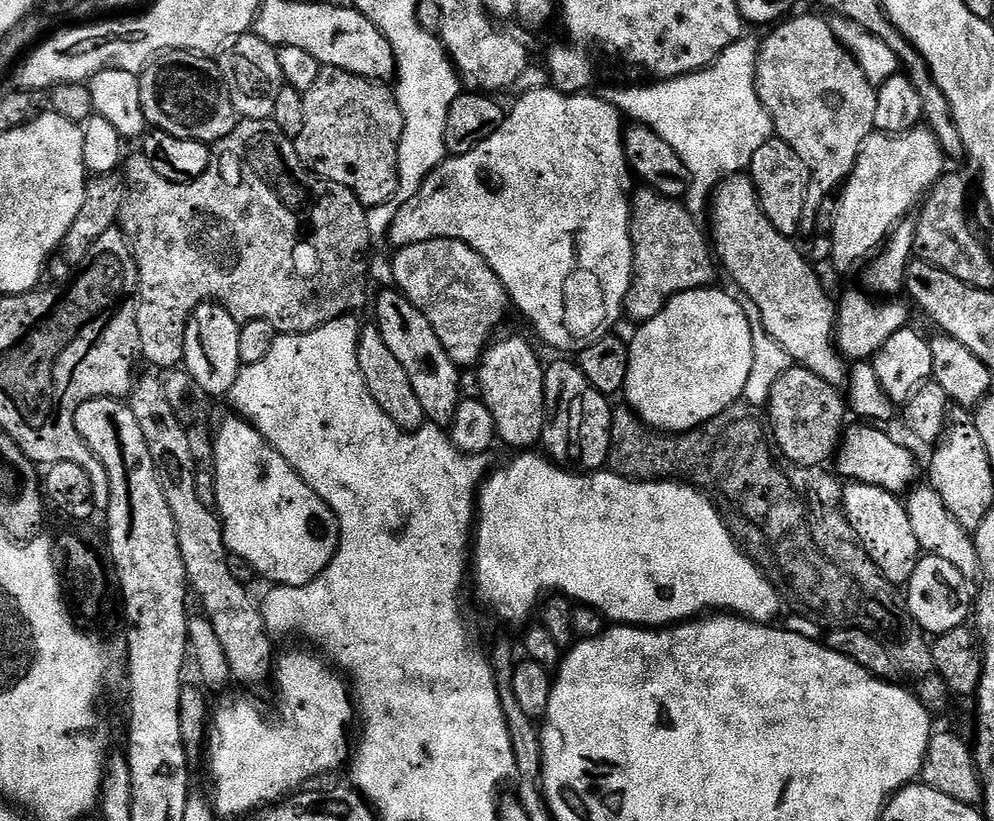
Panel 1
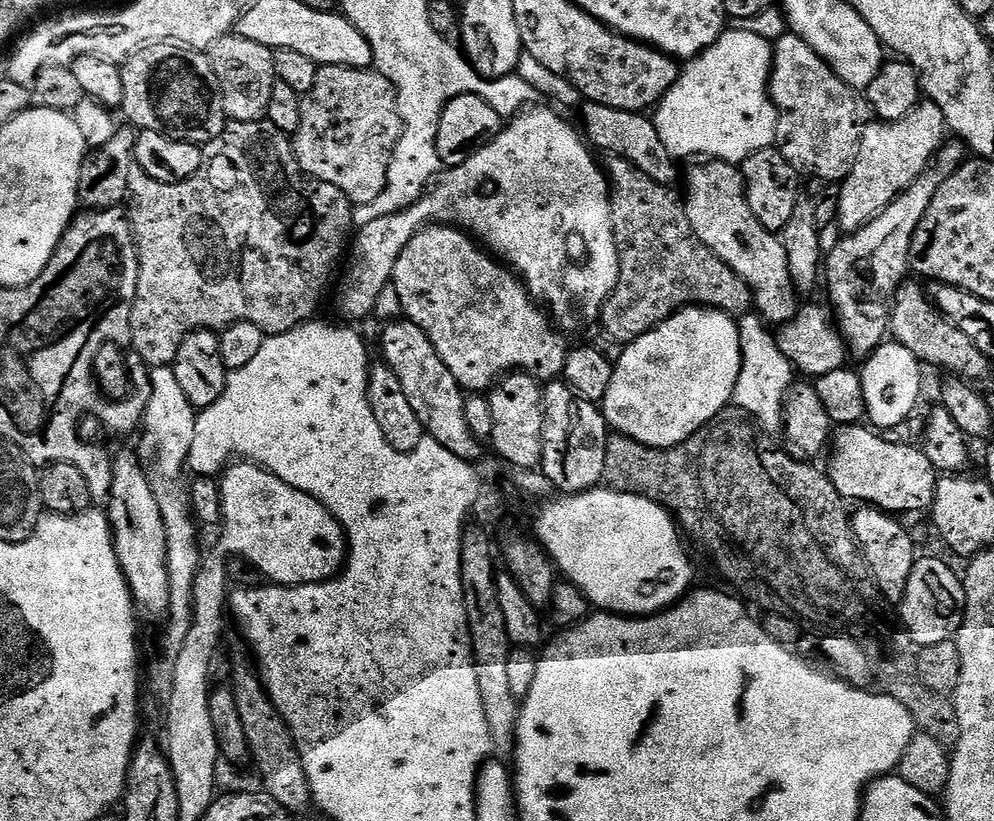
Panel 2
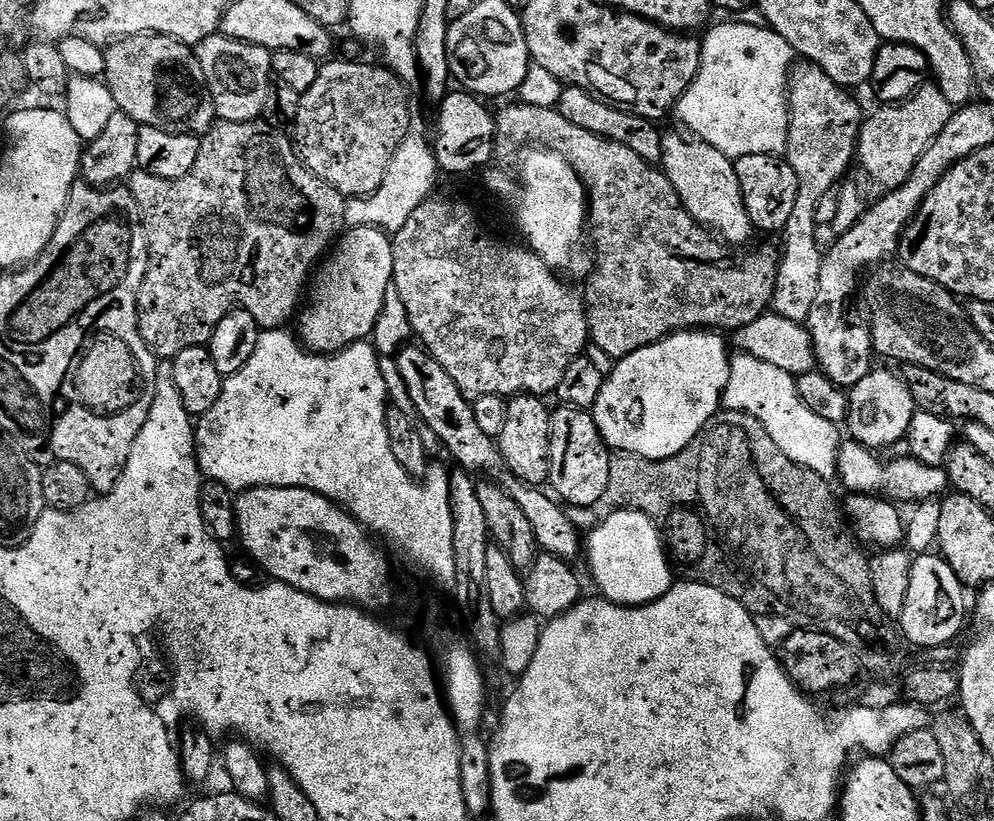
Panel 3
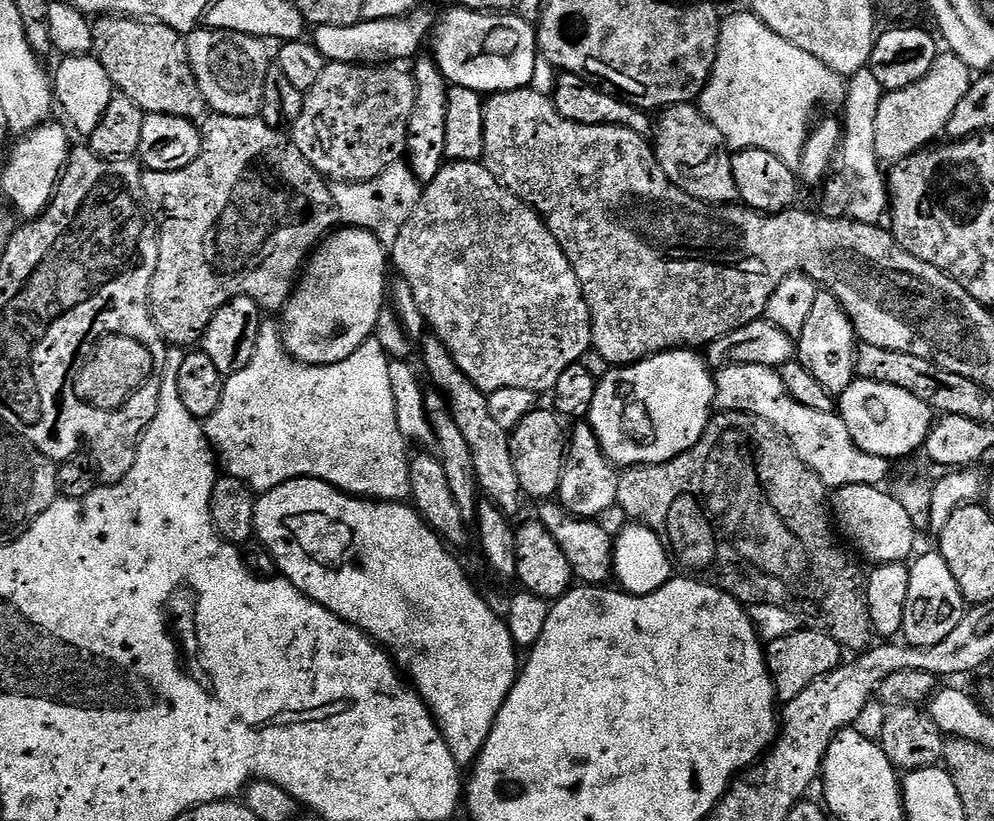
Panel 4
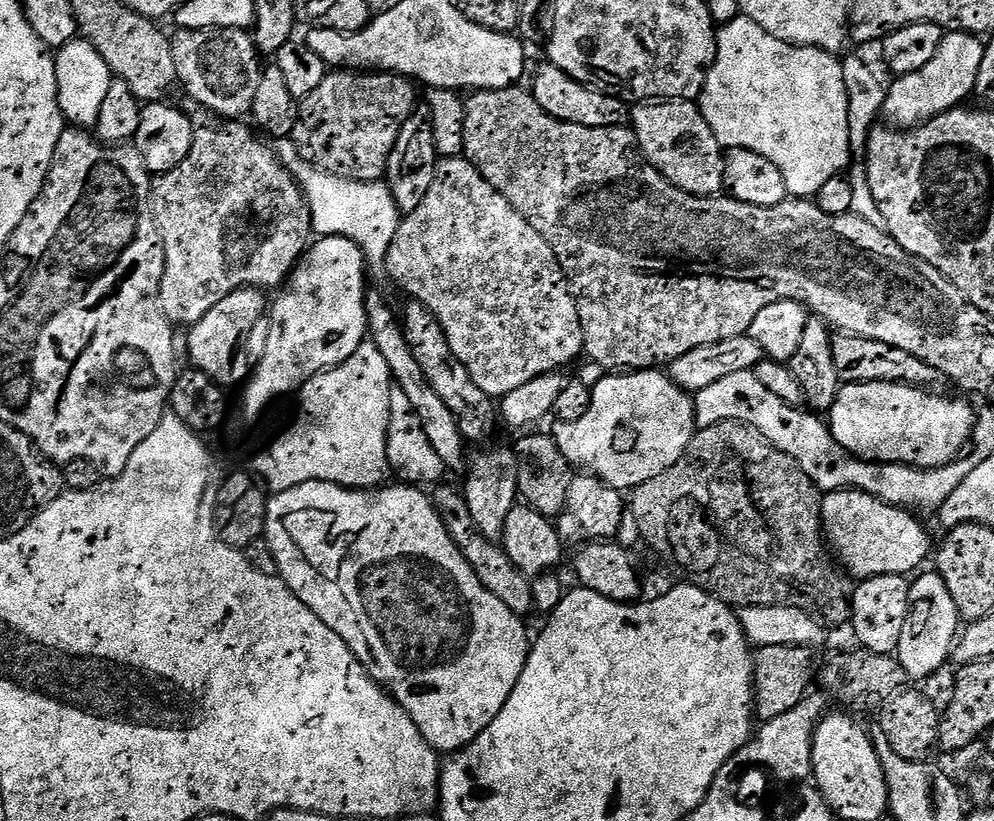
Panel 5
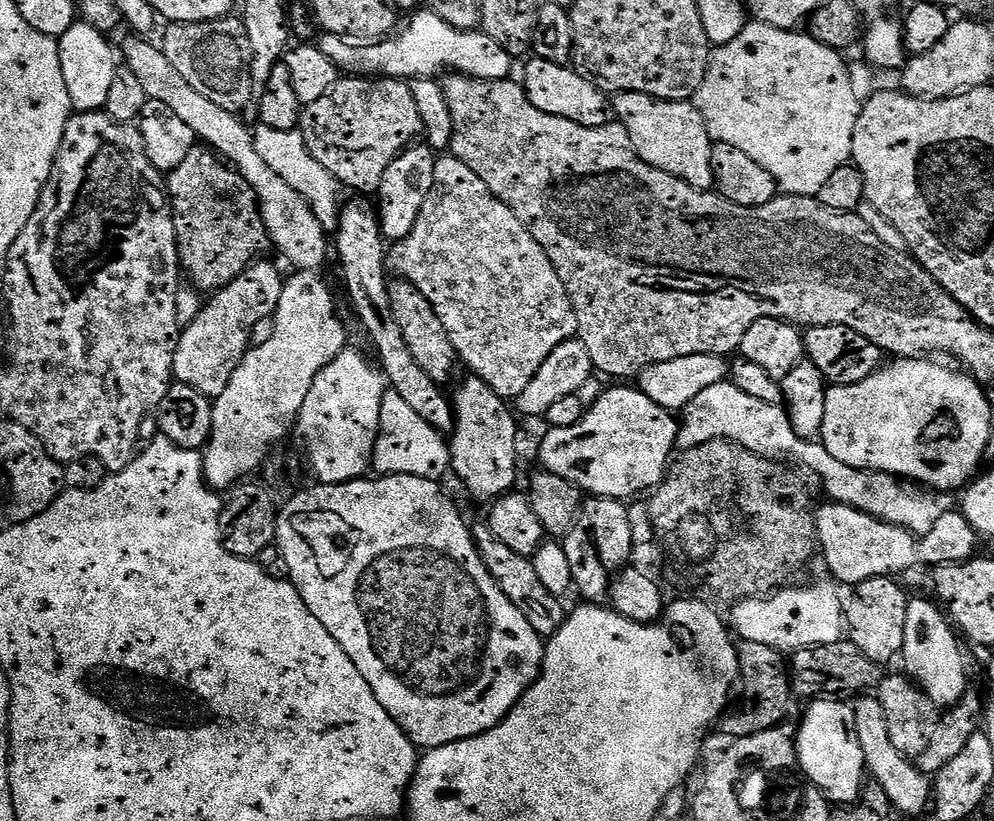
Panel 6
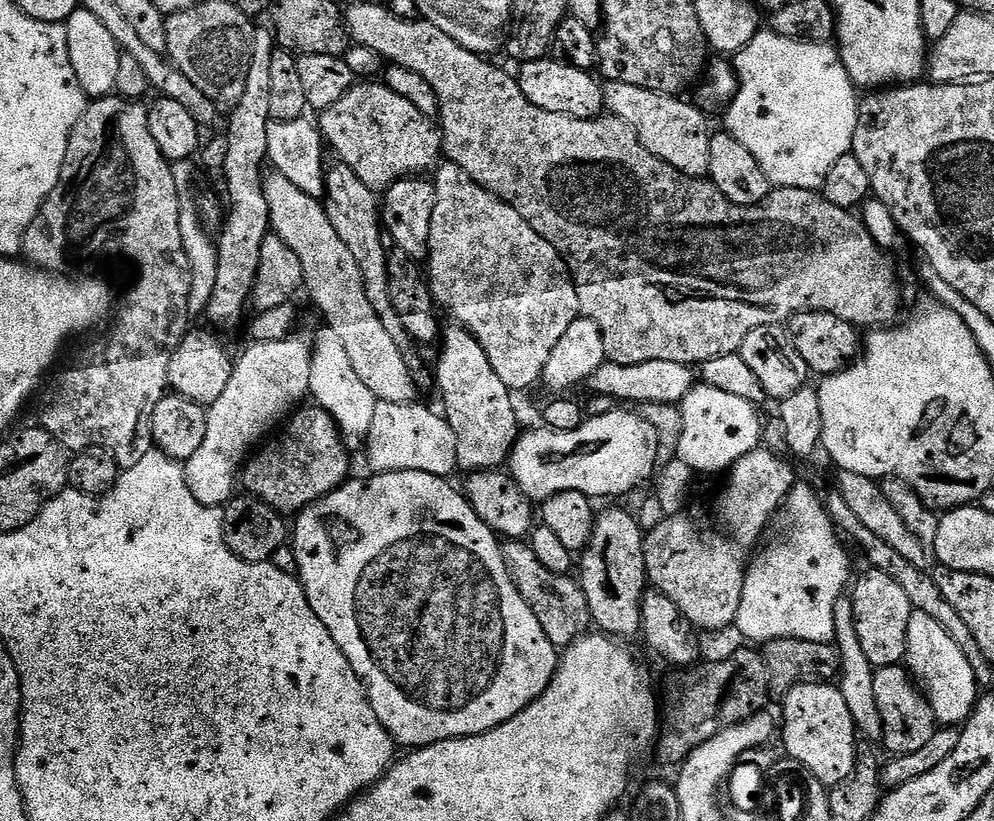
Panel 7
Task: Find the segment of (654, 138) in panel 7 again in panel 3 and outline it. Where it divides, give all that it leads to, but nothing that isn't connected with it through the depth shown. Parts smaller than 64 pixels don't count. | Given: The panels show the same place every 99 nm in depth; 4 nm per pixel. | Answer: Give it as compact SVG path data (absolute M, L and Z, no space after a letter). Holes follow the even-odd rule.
M672 132L661 139L660 160L664 175L674 186L684 209L698 223L719 236L725 245L746 243L754 235L754 229L744 209L735 163L704 140L684 136Z

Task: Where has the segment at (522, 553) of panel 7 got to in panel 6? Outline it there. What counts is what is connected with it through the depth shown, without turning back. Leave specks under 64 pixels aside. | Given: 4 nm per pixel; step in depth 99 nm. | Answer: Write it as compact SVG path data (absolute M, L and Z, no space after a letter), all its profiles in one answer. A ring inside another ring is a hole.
M473 523L471 530L472 539L476 541L476 548L480 551L482 562L486 566L486 570L490 570L490 574L496 579L496 585L500 587L502 594L506 594L506 598L510 598L510 602L514 602L514 606L518 606L518 610L522 610L522 614L526 614L526 622L530 622L530 626L534 626L534 630L541 638L554 635L564 625L566 607L564 608L563 603L565 601L546 590L542 586L541 579L538 578L531 559L514 554L514 550L510 550L510 546L498 542L498 538L493 536L488 529L487 523Z

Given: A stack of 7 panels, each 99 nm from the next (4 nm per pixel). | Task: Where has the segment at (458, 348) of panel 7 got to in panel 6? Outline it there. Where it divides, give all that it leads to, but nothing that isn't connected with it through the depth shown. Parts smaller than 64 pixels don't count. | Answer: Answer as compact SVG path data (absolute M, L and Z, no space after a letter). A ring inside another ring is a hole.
M477 376L465 377L454 395L456 427L450 433L450 472L464 483L474 499L491 502L517 487L516 420L509 401L494 394Z

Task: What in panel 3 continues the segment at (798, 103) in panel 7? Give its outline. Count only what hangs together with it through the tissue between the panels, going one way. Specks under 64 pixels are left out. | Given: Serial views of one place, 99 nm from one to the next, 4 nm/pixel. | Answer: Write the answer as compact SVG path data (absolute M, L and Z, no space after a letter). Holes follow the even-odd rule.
M714 24L703 33L700 69L686 94L676 103L674 116L689 128L687 131L695 139L704 140L729 158L750 154L780 156L788 146L788 78L794 63L790 42L767 26Z

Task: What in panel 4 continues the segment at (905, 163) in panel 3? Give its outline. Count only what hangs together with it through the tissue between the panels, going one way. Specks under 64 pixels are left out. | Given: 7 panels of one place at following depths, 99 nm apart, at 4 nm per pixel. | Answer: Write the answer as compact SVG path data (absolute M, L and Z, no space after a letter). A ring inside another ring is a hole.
M944 50L937 55L926 78L918 78L914 86L884 92L874 123L874 146L878 160L904 160L910 154L919 152L921 148L929 147L937 138L943 137L950 122L950 114L954 114L958 102L966 98L973 79L974 73L966 66L966 62L962 62L962 58L958 58L954 53Z

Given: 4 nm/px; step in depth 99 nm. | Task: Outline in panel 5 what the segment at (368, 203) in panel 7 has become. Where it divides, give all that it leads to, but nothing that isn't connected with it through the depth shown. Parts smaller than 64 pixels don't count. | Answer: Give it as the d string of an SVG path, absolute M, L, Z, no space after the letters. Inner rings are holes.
M369 291L365 295L364 306L368 315L368 336L371 343L376 344L378 350L382 350L382 358L386 358L386 366L390 366L390 374L395 387L400 388L402 394L406 394L406 398L410 398L410 406L414 406L418 418L424 423L426 438L430 438L430 446L434 446L441 462L449 469L458 467L464 460L466 441L460 435L455 414L449 410L446 402L442 402L442 398L438 398L438 394L434 394L430 382L426 382L426 378L422 374L422 366L418 366L418 358L414 358L397 313L395 316L388 309L388 304L380 292Z

